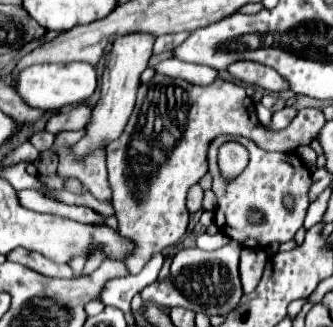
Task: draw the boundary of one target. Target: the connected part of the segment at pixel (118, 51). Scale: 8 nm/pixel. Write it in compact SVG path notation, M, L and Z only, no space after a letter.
M145 32L127 34L127 36L121 36L113 42L111 52L105 56L105 68L103 68L103 76L101 76L101 98L93 108L93 116L87 126L87 136L83 136L73 146L77 158L87 156L95 148L105 148L109 142L119 138L119 134L123 132L123 128L133 112L135 92L141 84L139 76L147 68L147 62L151 58L151 50L153 50L153 42L155 42L155 38Z

